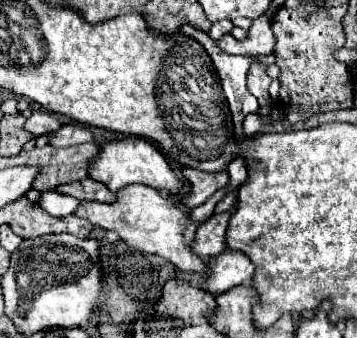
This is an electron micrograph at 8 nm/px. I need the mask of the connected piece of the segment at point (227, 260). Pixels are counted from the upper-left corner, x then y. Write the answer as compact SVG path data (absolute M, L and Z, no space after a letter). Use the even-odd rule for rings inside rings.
M226 250L214 258L210 258L208 262L210 276L206 278L206 284L204 284L204 288L210 294L220 294L240 284L252 284L254 264L246 254L236 250ZM214 258L216 258L216 264L214 264Z

